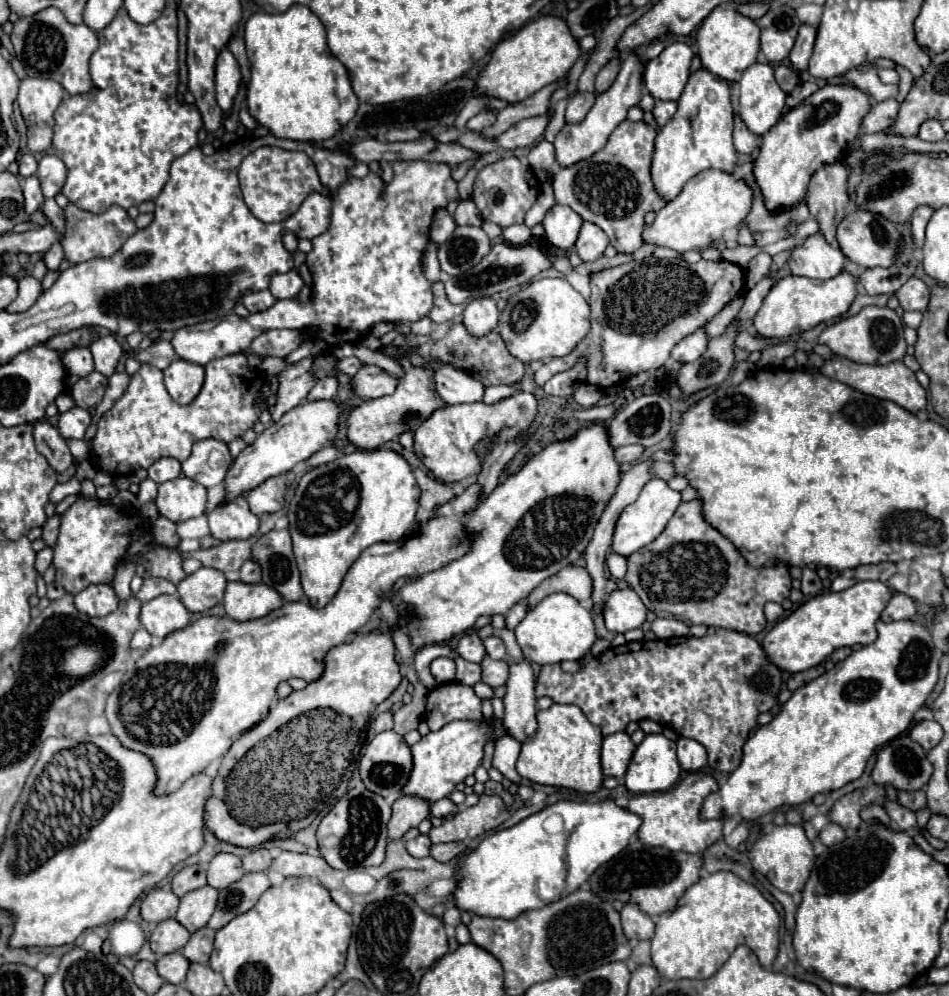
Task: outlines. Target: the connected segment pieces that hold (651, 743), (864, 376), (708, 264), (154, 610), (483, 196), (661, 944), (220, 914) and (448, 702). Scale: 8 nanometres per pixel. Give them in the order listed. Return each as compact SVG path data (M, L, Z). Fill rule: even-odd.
M649 733L649 735L645 735L643 743L637 745L637 749L633 753L633 759L631 759L627 773L625 773L625 787L631 793L667 791L669 787L673 787L679 781L679 775L681 775L681 765L675 755L675 741L667 739L665 735Z
M835 355L833 359L827 359L819 369L813 369L813 371L819 371L831 379L837 379L865 395L873 395L877 399L889 399L911 413L917 413L919 409L923 409L927 405L927 391L919 385L915 373L909 367L905 367L903 361L891 361L887 365L879 365L879 363L865 365L865 363L857 363L847 357Z
M645 257L645 261L631 261L631 263L595 273L591 277L591 297L589 297L589 305L591 305L589 337L585 337L569 355L545 361L545 365L535 373L535 381L543 385L555 373L571 369L581 355L587 357L587 371L589 371L587 381L599 389L619 385L631 375L637 375L641 371L659 369L665 365L671 349L683 337L705 327L707 321L711 321L735 295L741 293L741 289L743 289L743 269L727 261L701 259L699 263L685 263L683 259Z
M159 595L141 605L141 625L153 635L169 635L189 623L185 605L175 595Z
M507 157L497 163L487 165L485 169L481 169L477 173L471 199L475 201L483 219L493 221L505 229L509 225L523 223L525 213L531 209L537 195L539 195L539 179L535 177L535 173L529 167L521 165L521 161L517 157Z
M717 871L717 873L701 877L695 885L691 885L683 893L683 897L677 901L677 907L673 911L663 913L659 917L655 935L651 939L653 965L657 967L659 975L665 979L707 979L729 959L735 947L745 941L755 951L759 963L763 967L769 967L777 957L779 923L781 923L779 913L761 895L761 891L755 885L743 881L731 871Z
M263 871L245 873L239 881L235 881L227 889L219 891L217 909L207 925L215 931L225 927L233 917L249 911L269 887L271 887L271 883L269 883L267 873L263 873Z
M445 683L429 691L427 695L427 725L431 731L455 719L481 719L481 699L473 687L463 683Z

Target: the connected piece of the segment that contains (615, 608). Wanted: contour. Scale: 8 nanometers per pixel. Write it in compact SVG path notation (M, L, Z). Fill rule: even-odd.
M631 587L615 589L607 597L603 607L605 627L611 633L625 633L629 629L641 627L641 623L645 621L645 615L647 615L647 607Z

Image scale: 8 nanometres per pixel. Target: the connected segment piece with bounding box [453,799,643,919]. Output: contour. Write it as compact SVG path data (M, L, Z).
M561 799L545 807L543 811L529 815L517 825L495 831L493 835L483 839L479 847L473 853L469 853L465 861L459 865L461 887L453 893L455 905L461 911L465 909L483 917L503 917L503 919L513 919L523 911L541 909L543 905L553 903L555 899L579 889L581 883L585 883L595 873L595 869L599 869L603 863L619 855L619 851L623 851L629 839L639 831L641 823L643 819L639 815L619 807L613 799L605 799L599 803L587 801L579 803Z

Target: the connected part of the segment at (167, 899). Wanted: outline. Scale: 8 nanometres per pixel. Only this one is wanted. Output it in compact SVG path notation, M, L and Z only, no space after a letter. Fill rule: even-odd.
M151 889L145 897L143 897L143 903L141 903L141 917L145 921L153 921L153 923L159 923L159 921L165 921L165 919L171 919L175 917L175 911L177 911L177 905L179 905L179 897L169 891L169 889Z

